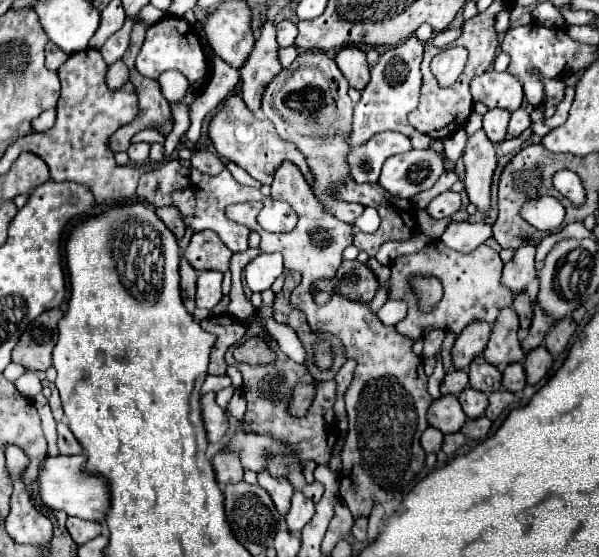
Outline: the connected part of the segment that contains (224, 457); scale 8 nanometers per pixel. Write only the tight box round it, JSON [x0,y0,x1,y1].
[212,451,244,487]

